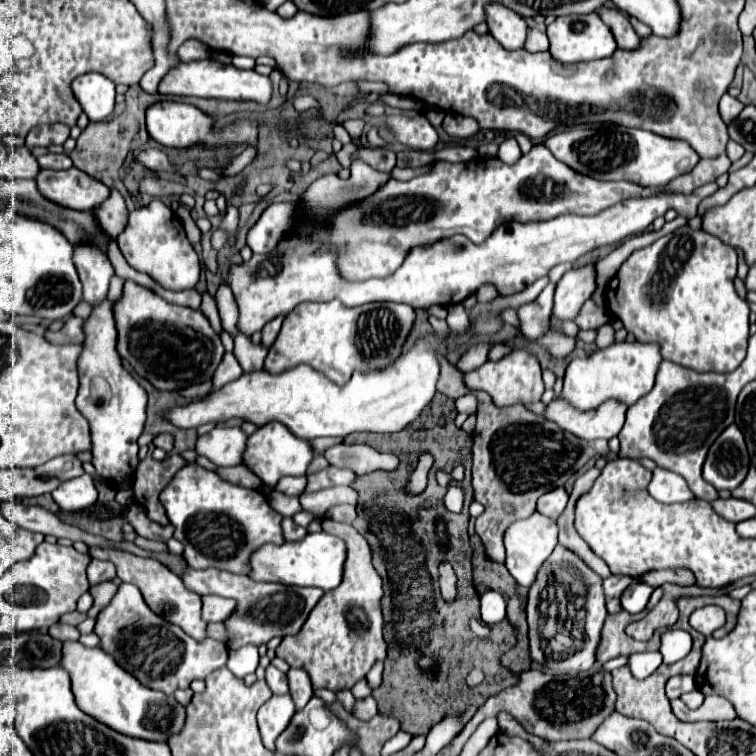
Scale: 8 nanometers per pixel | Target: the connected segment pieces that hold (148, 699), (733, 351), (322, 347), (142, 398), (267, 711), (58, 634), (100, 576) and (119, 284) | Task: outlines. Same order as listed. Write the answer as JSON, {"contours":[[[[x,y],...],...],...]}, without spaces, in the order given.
{"contours":[[[[65,642],[61,666],[71,674],[71,690],[77,706],[113,730],[155,742],[167,742],[183,730],[187,718],[185,706],[179,704],[175,696],[143,686],[101,648],[87,648],[81,642]]],[[[681,226],[671,234],[661,236],[647,248],[635,250],[607,284],[607,310],[617,316],[623,326],[635,334],[637,342],[655,342],[661,346],[661,356],[675,364],[699,372],[733,372],[745,358],[749,338],[749,304],[735,292],[737,250],[705,230]]],[[[339,300],[303,302],[287,314],[283,328],[269,348],[265,366],[269,372],[283,372],[299,364],[311,364],[335,384],[345,384],[355,370],[383,368],[393,362],[415,322],[415,312],[407,304],[373,302],[347,308]]],[[[105,300],[99,306],[93,308],[93,314],[85,320],[85,342],[83,342],[83,352],[77,362],[79,366],[79,396],[77,396],[77,410],[89,420],[91,424],[91,438],[93,438],[93,466],[99,476],[107,478],[109,482],[115,482],[119,488],[131,488],[131,486],[121,486],[119,480],[127,478],[129,482],[133,480],[133,472],[139,464],[137,460],[137,438],[143,432],[145,424],[145,406],[147,406],[147,392],[139,386],[139,382],[123,368],[121,358],[117,354],[117,328],[115,328],[115,318],[111,304]]],[[[289,694],[271,696],[259,708],[257,722],[259,722],[259,730],[267,750],[275,752],[275,738],[279,738],[279,734],[289,726],[293,714],[295,714],[295,704]]],[[[57,622],[49,628],[49,634],[53,638],[59,638],[59,640],[79,640],[79,630],[75,626],[69,626],[69,624],[63,624],[63,622]]],[[[91,560],[91,564],[87,566],[87,576],[89,576],[89,584],[95,586],[103,580],[111,580],[115,576],[115,566],[111,562],[103,562],[103,560]]],[[[114,275],[110,282],[110,287],[107,295],[107,299],[114,305],[114,303],[122,295],[124,281],[117,275]]]]}

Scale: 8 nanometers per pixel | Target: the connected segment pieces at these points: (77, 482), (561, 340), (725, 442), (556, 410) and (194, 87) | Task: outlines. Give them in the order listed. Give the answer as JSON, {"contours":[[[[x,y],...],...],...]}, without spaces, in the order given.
{"contours":[[[[89,474],[63,482],[51,494],[53,494],[53,500],[57,502],[57,506],[61,510],[69,510],[69,512],[89,508],[97,502],[97,488],[95,488],[93,476],[89,476]]],[[[549,330],[541,340],[537,340],[537,344],[543,344],[553,356],[563,358],[563,356],[567,356],[567,354],[573,352],[573,348],[575,348],[575,338]]],[[[731,424],[723,434],[711,444],[707,460],[703,464],[703,478],[717,490],[737,488],[749,468],[749,454],[745,440],[737,424]]],[[[555,398],[543,412],[543,416],[551,422],[557,422],[563,430],[583,438],[583,440],[599,440],[599,438],[613,438],[619,434],[625,422],[625,410],[621,402],[607,400],[599,408],[591,412],[579,412],[565,404],[563,400]]],[[[199,60],[191,64],[181,64],[171,70],[159,84],[161,94],[175,94],[175,96],[197,96],[197,98],[217,98],[217,100],[231,100],[231,102],[257,102],[269,104],[273,96],[273,84],[269,76],[257,74],[255,70],[239,70],[233,64],[221,64],[217,60]]]]}

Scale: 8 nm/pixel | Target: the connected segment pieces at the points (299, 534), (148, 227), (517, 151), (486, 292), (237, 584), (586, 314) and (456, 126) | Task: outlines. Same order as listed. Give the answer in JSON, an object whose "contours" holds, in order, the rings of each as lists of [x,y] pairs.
{"contours":[[[[283,518],[283,534],[285,534],[285,540],[303,540],[305,534],[307,534],[307,528],[303,526],[297,526],[293,522],[293,518]]],[[[153,200],[151,204],[129,212],[127,226],[117,236],[117,244],[125,260],[135,270],[141,270],[149,274],[151,278],[159,280],[159,284],[167,290],[175,290],[175,292],[187,290],[199,282],[199,274],[201,274],[199,256],[189,244],[179,216],[169,206],[165,206],[161,200]]],[[[505,138],[499,146],[499,154],[497,154],[505,164],[513,164],[521,158],[521,148],[517,144],[515,138]]],[[[491,284],[483,285],[477,290],[478,303],[489,303],[499,296],[495,286]]],[[[187,568],[187,572],[181,576],[185,586],[195,590],[197,594],[217,594],[217,596],[227,596],[235,598],[239,602],[235,614],[225,620],[225,626],[229,630],[229,648],[239,648],[245,644],[263,644],[269,642],[275,636],[287,636],[287,634],[297,634],[307,620],[309,612],[315,608],[315,604],[321,600],[325,594],[319,588],[299,588],[299,586],[285,586],[285,584],[261,584],[251,580],[249,576],[235,576],[219,570],[193,570]]],[[[587,300],[585,302],[583,310],[579,312],[579,318],[575,320],[575,324],[579,324],[581,330],[601,328],[607,322],[609,322],[609,312],[603,306],[597,306],[593,300]]],[[[449,112],[445,116],[445,120],[443,120],[443,128],[453,138],[469,138],[469,136],[473,136],[479,130],[479,124],[473,118]]]]}

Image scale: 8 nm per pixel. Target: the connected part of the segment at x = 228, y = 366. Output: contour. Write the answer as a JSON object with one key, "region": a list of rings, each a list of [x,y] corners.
{"region":[[[225,352],[223,362],[219,364],[219,368],[217,368],[215,376],[213,376],[213,390],[223,388],[223,386],[229,384],[231,380],[237,380],[241,374],[243,374],[243,368],[241,368],[241,364],[237,362],[237,358],[235,358],[231,352]]]}

